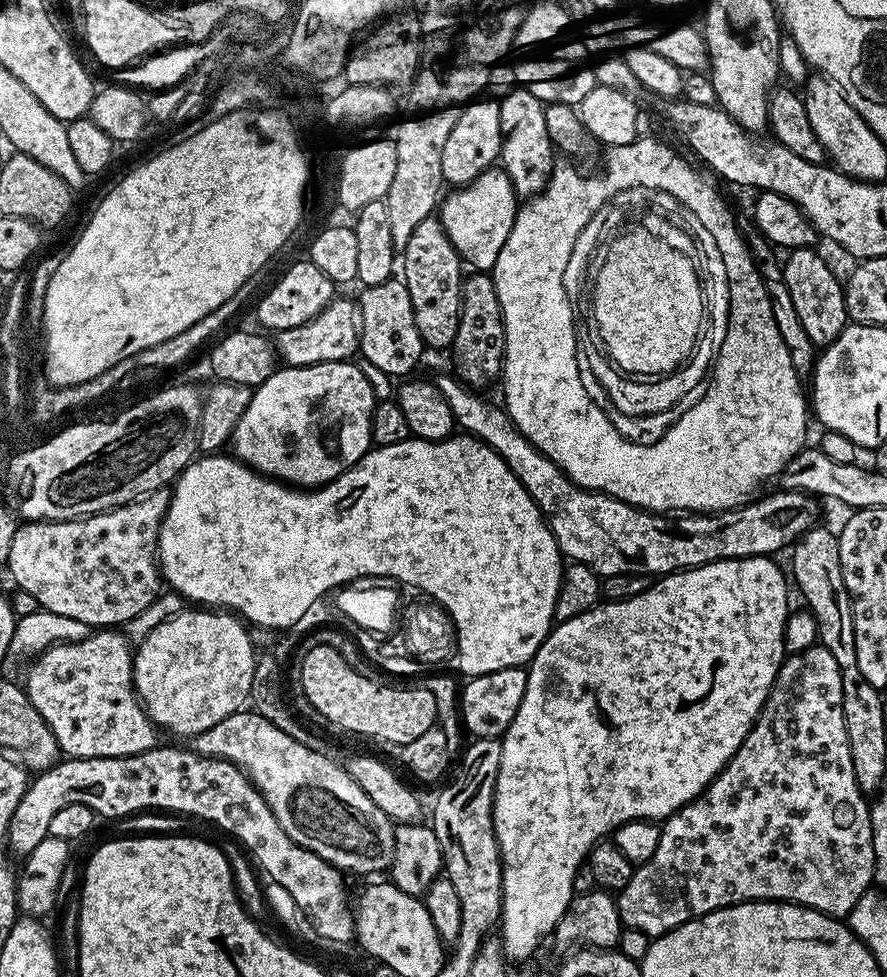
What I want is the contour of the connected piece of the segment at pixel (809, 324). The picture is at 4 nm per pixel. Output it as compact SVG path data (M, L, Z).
M815 247L793 248L787 253L788 261L785 259L782 267L786 286L790 289L790 299L794 302L794 311L802 321L806 334L810 334L810 342L823 350L834 343L850 321L841 277L832 273L831 266L816 251Z

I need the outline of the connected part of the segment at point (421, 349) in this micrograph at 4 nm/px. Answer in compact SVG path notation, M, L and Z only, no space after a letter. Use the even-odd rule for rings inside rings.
M393 278L378 282L378 286L359 289L358 327L360 330L359 355L369 369L377 368L384 376L408 378L413 375L420 355L426 352L422 334L414 323L414 306L410 303L410 290L406 290L403 279ZM372 367L372 368L371 368Z

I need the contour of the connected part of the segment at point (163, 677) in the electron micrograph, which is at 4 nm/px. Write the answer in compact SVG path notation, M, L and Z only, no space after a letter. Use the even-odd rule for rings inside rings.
M185 610L166 618L144 640L135 645L132 657L132 685L157 729L191 738L218 726L222 718L241 711L249 703L254 682L257 649L252 649L252 636L245 621L228 610Z

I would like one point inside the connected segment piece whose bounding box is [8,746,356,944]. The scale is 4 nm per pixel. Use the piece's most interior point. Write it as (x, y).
(174, 779)

